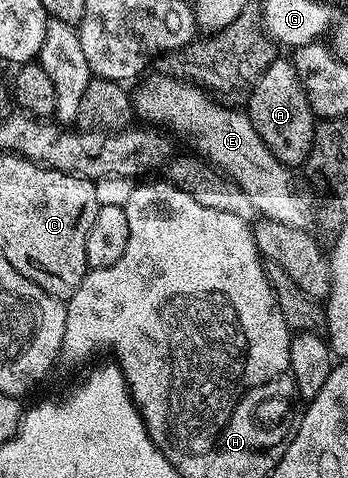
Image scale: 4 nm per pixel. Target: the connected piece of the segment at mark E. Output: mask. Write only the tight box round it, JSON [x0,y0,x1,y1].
[133,76,315,230]

